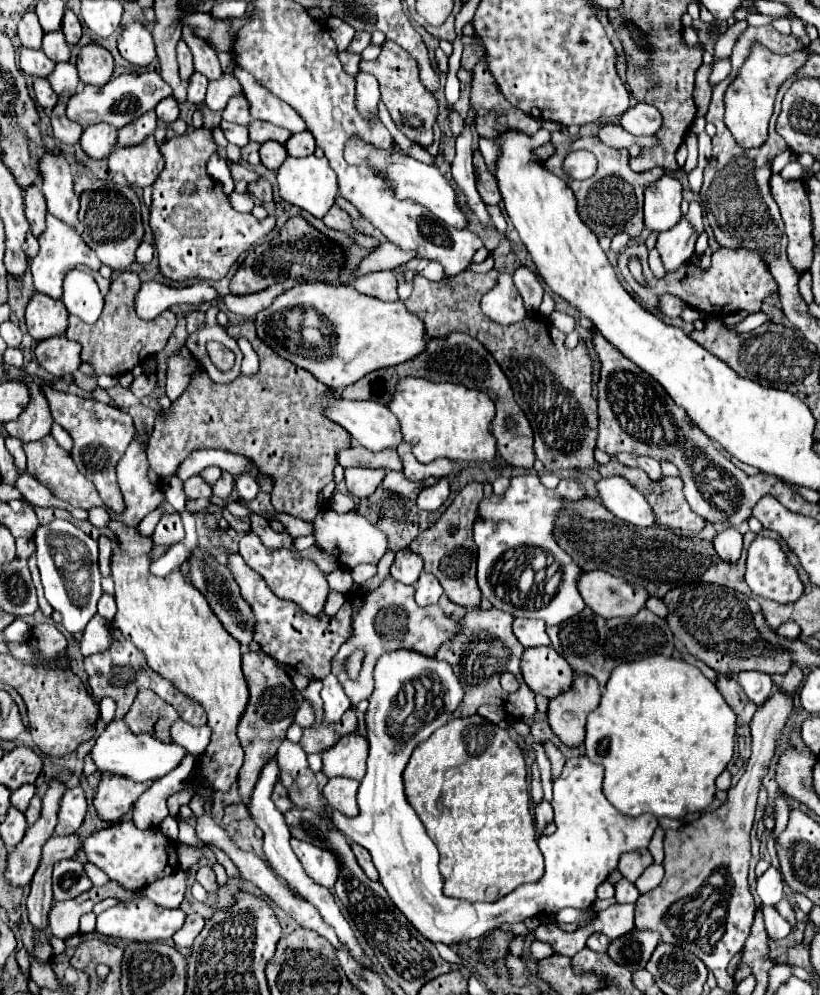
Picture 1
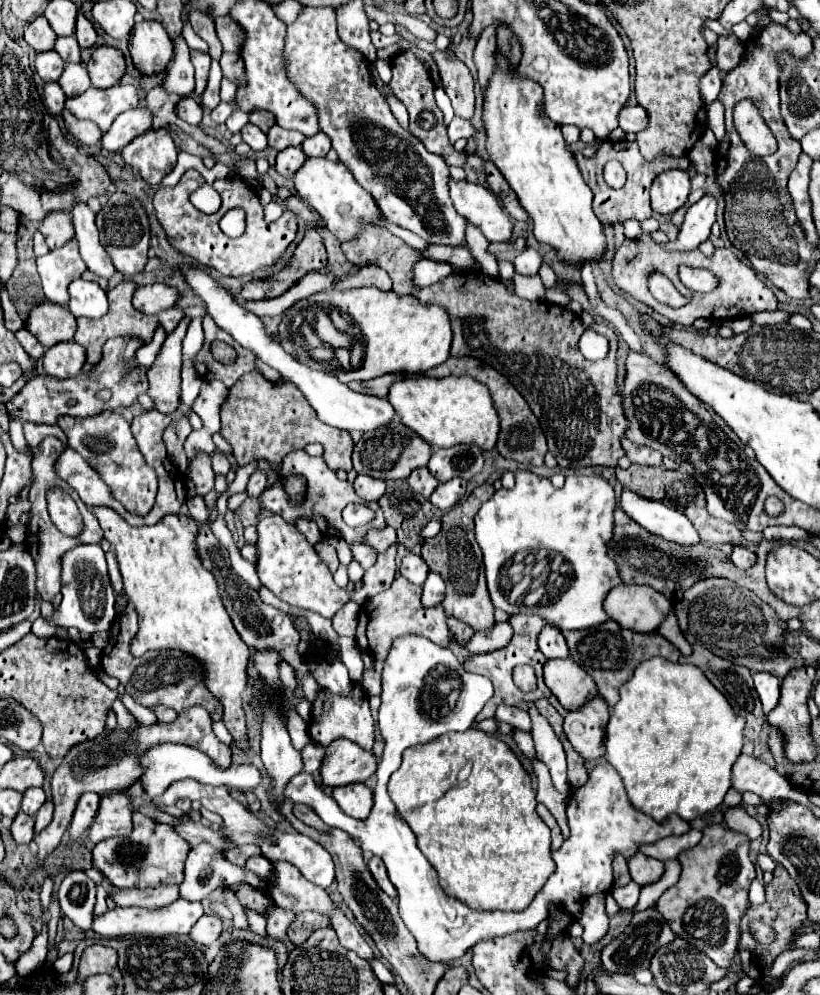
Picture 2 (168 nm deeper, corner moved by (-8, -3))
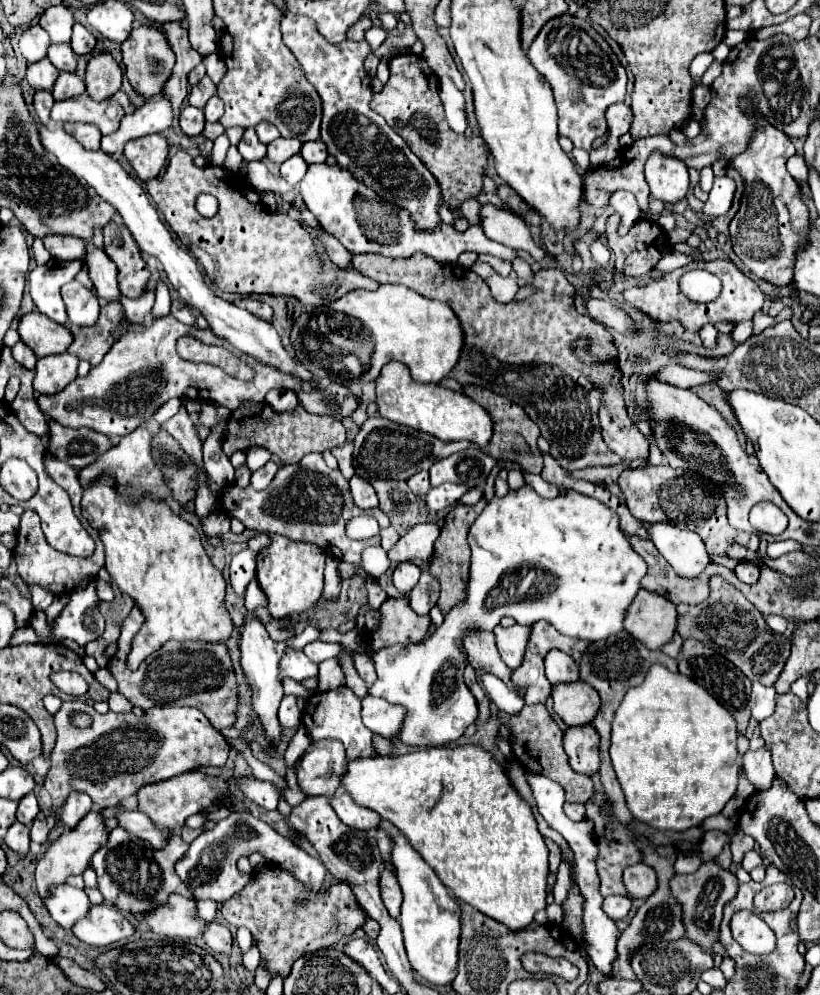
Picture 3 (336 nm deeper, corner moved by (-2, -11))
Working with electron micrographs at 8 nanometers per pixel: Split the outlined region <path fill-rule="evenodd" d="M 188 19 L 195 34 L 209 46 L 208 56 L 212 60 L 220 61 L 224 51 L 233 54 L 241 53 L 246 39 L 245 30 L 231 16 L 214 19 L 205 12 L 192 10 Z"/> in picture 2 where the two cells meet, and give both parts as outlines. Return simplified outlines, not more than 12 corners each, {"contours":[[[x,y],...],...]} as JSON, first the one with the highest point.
{"contours":[[[192,10],[188,16],[195,34],[209,46],[208,56],[220,61],[221,42],[214,18]],[[228,15],[214,19],[222,50],[240,54],[242,26]]]}

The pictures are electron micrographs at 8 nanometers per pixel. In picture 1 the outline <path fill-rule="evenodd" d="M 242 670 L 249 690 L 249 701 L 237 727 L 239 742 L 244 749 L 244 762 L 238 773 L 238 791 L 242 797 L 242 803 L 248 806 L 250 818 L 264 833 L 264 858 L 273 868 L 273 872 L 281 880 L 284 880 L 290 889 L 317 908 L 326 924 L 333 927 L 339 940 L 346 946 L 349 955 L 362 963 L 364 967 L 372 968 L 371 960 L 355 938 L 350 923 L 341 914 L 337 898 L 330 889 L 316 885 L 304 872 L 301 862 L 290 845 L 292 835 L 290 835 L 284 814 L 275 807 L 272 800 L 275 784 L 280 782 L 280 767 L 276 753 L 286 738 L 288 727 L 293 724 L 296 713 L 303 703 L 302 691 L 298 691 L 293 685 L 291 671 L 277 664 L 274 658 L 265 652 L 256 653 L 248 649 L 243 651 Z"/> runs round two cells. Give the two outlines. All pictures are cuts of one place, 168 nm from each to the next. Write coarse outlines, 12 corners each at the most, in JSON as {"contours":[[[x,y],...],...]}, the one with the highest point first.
{"contours":[[[245,650],[242,803],[303,703],[291,671]],[[276,756],[259,772],[248,806],[264,833],[264,858],[298,896],[317,908],[349,955],[372,968],[330,889],[304,872],[272,794]]]}

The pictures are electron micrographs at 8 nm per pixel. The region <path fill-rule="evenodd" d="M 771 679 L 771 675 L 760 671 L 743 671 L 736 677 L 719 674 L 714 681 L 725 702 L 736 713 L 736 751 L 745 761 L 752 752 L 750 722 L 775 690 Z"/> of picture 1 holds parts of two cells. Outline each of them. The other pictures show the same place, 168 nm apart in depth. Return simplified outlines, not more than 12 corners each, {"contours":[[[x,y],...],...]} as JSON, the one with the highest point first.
{"contours":[[[743,671],[735,677],[758,708],[774,693],[771,675]],[[734,676],[714,683],[736,713],[736,751],[747,761],[752,752],[750,722],[758,707]]]}

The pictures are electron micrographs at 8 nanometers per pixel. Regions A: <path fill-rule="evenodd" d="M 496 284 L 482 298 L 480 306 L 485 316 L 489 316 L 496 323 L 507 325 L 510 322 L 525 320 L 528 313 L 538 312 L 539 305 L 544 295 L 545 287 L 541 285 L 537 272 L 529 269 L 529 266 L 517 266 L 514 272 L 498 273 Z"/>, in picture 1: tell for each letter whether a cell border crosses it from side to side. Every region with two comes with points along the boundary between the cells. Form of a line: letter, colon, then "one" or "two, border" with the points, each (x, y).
A: two, border (511, 273), (512, 283), (518, 290), (524, 308), (528, 311)

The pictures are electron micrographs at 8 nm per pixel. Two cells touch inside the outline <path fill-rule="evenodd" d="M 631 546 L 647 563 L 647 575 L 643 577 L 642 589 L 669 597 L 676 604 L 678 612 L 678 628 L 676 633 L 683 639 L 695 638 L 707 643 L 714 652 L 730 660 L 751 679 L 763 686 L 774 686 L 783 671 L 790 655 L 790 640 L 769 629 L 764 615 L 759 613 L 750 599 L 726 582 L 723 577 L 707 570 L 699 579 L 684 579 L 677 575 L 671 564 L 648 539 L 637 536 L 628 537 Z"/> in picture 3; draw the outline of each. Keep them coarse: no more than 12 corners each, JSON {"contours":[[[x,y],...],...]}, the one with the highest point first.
{"contours":[[[628,537],[647,563],[642,589],[676,605],[701,604],[710,595],[707,570],[684,579],[648,539]],[[710,578],[701,604],[676,605],[683,639],[707,643],[774,686],[790,640],[750,599]]]}

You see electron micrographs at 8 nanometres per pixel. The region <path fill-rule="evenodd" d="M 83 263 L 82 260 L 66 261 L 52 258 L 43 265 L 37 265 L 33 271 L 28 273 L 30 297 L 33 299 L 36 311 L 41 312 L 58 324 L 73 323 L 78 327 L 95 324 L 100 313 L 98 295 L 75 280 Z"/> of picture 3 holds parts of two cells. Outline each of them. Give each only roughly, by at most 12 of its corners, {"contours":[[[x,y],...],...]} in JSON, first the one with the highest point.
{"contours":[[[52,258],[28,273],[36,311],[68,324],[60,290],[82,260]],[[75,279],[60,290],[68,324],[92,326],[98,295]]]}

